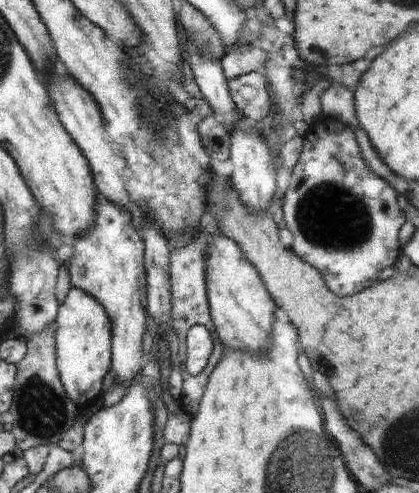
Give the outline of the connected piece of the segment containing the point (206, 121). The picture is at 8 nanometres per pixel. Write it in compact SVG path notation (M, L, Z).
M215 116L203 118L197 126L197 133L210 159L230 159L230 132L215 119Z

